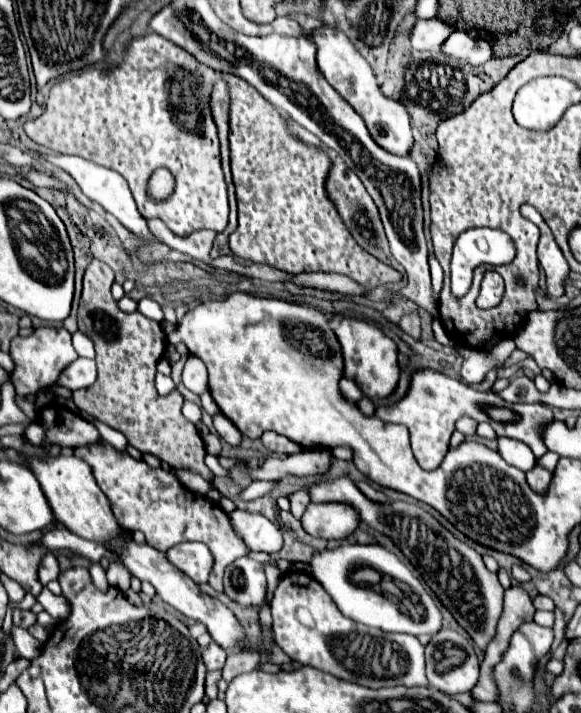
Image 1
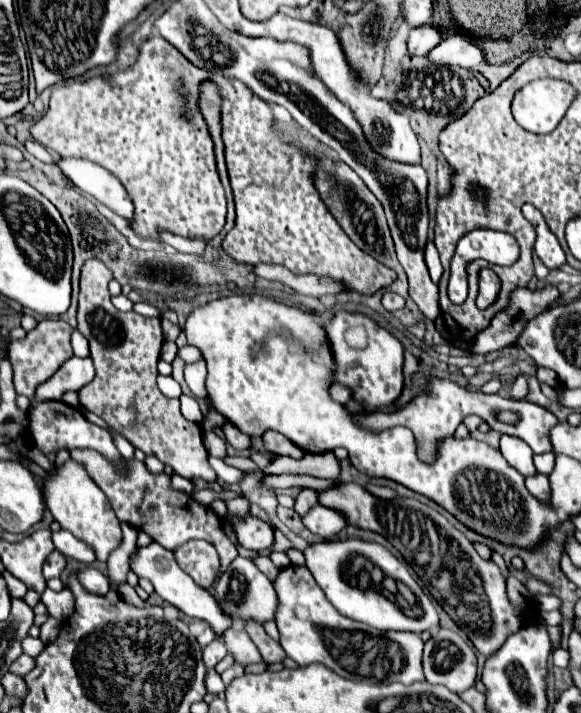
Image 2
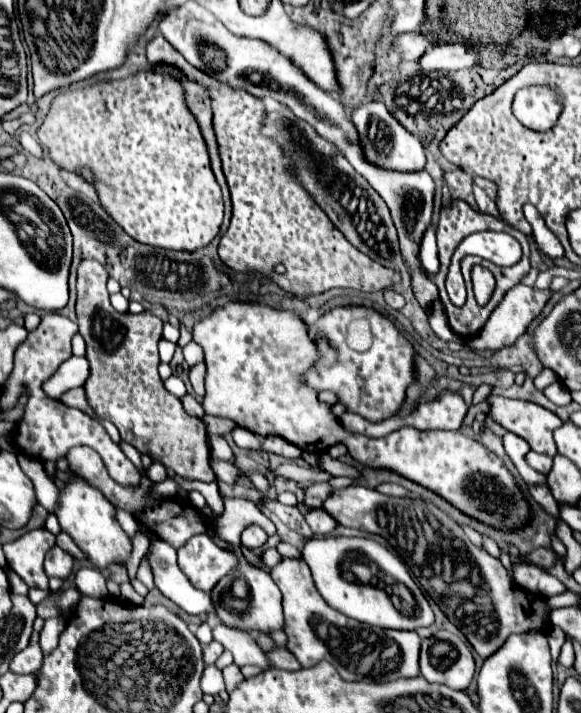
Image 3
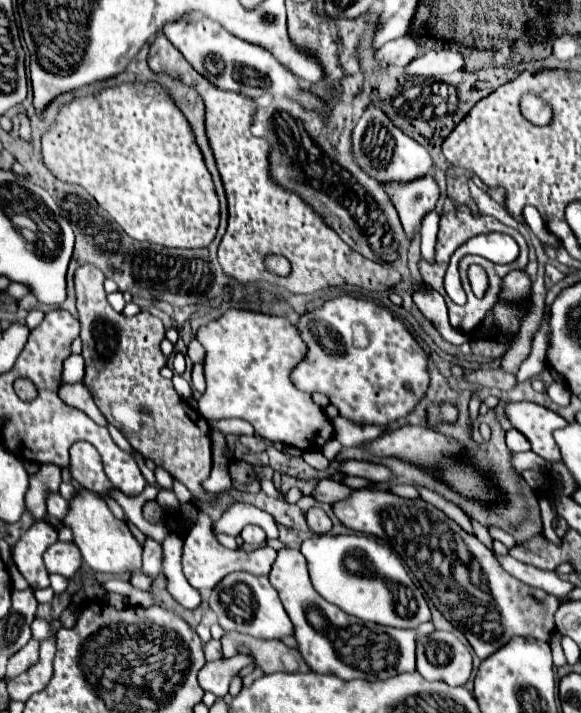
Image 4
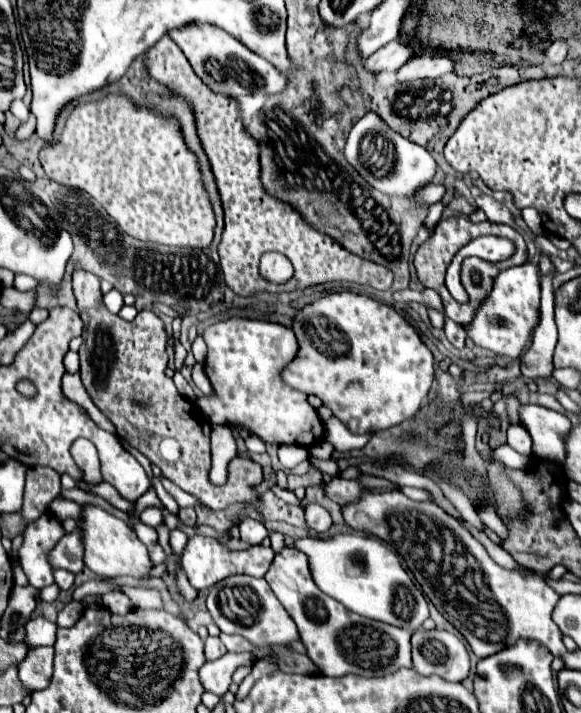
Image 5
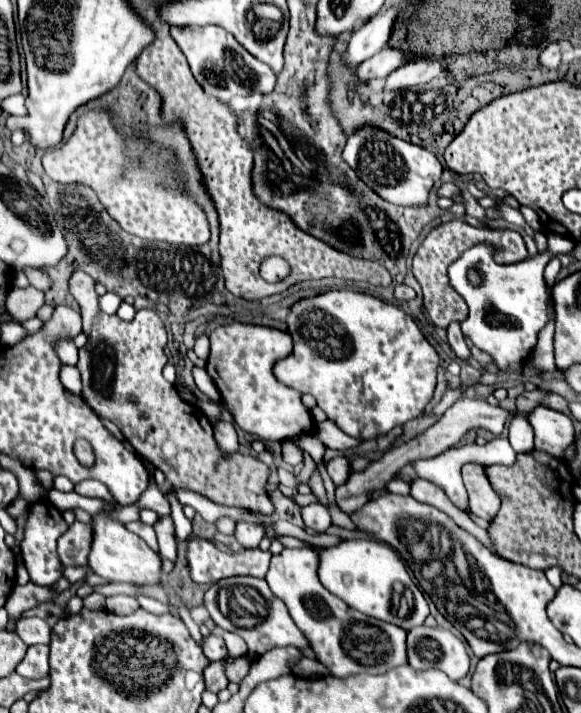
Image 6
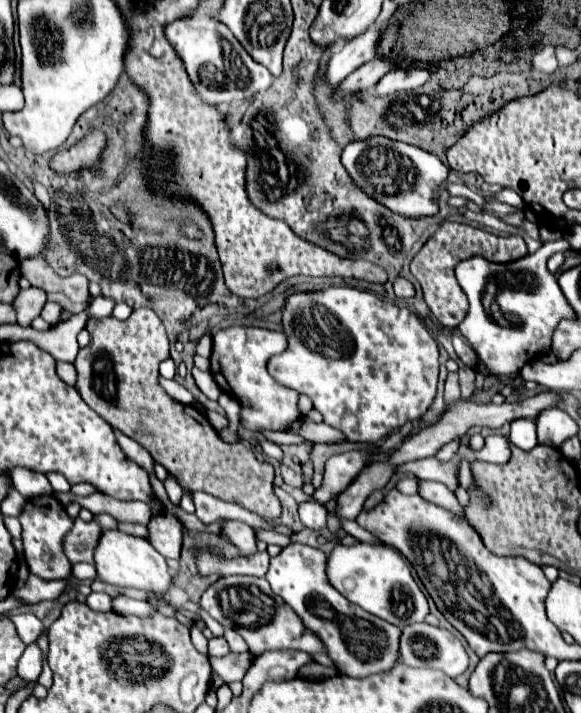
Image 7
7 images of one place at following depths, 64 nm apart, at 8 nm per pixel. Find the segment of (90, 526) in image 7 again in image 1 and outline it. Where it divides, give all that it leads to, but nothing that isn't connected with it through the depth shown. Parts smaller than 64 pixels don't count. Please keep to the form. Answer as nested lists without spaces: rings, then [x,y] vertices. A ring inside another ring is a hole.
[[[48,552],[44,556],[44,560],[40,562],[40,568],[38,568],[38,576],[40,576],[40,582],[46,586],[50,580],[56,580],[60,574],[60,564],[58,564],[58,558],[54,552]]]

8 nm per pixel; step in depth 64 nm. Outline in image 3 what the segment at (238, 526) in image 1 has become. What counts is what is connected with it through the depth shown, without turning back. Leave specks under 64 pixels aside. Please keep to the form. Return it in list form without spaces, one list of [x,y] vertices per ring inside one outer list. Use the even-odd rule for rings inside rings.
[[[248,526],[244,532],[242,532],[242,544],[246,548],[258,548],[258,546],[264,546],[268,540],[266,532],[260,528],[260,526]]]

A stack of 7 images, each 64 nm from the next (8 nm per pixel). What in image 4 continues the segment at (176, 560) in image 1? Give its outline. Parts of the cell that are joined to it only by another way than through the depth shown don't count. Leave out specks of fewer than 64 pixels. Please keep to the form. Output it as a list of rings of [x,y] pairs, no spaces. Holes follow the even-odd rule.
[[[206,514],[198,516],[198,522],[192,526],[192,530],[186,534],[184,538],[184,552],[182,552],[182,566],[184,566],[184,574],[188,578],[188,582],[200,590],[202,594],[208,594],[224,576],[232,574],[232,572],[250,572],[256,576],[266,576],[272,568],[276,560],[276,550],[270,546],[262,546],[256,548],[252,552],[244,552],[244,550],[228,550],[224,548],[216,536],[210,532],[210,518]]]

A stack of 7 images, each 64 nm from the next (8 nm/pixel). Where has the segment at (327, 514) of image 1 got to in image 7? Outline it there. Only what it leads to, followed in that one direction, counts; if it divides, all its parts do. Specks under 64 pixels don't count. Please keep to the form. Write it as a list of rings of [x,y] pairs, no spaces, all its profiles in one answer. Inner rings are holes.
[[[314,500],[310,502],[302,502],[298,506],[298,512],[300,512],[300,520],[306,528],[310,530],[322,530],[326,526],[326,508]]]

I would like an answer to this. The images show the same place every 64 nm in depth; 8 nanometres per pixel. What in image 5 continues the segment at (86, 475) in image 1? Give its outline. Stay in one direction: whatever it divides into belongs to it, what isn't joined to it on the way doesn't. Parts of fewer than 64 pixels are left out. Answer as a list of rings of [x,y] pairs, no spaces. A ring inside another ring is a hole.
[[[86,504],[82,512],[82,532],[84,532],[84,564],[98,576],[104,578],[120,578],[120,576],[134,576],[146,578],[154,568],[148,548],[138,540],[134,530],[120,518],[108,514],[106,510]]]

